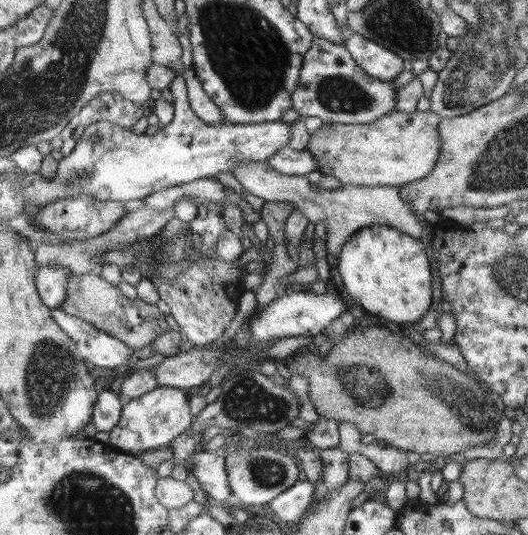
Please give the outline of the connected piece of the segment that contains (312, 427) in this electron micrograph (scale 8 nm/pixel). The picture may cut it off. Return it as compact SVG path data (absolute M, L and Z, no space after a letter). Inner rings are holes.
M319 415L316 422L309 422L308 426L306 426L303 419L296 417L290 422L290 425L293 427L303 426L307 428L309 436L311 436L307 445L317 451L336 447L340 443L339 424L331 418L325 418L324 416Z

